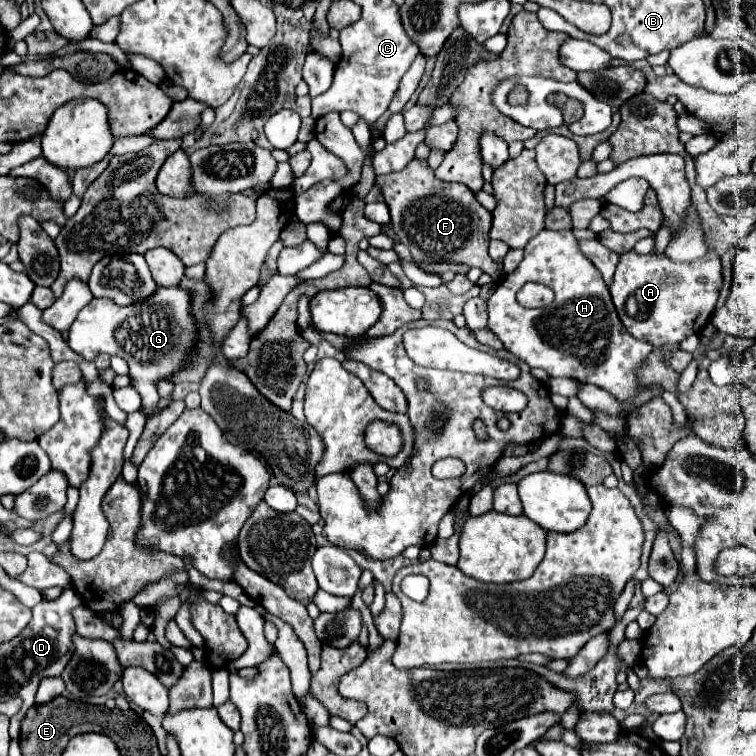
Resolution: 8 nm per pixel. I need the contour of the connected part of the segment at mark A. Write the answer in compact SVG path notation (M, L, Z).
M711 247L705 257L691 263L677 263L657 251L647 255L627 251L617 265L609 291L627 331L635 339L645 339L659 347L665 343L681 343L707 327L715 311L721 281L721 259Z

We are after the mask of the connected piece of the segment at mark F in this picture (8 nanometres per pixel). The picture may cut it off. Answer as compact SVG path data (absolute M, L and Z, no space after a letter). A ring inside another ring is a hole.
M413 159L403 171L377 175L375 185L381 189L389 205L391 225L395 227L399 241L409 247L415 261L455 261L467 267L479 267L495 281L503 277L501 265L493 263L487 253L491 213L477 203L471 189L463 183L439 181L425 159Z

